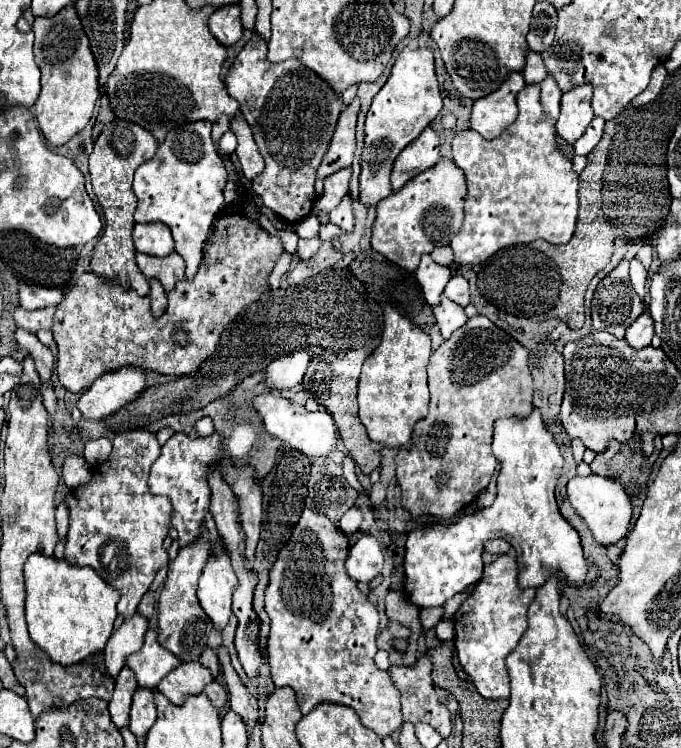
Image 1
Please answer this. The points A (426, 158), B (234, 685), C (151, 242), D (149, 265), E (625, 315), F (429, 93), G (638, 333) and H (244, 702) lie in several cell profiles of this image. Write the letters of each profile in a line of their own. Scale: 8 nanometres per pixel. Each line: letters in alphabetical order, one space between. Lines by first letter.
A
B H
C
D
E
F
G

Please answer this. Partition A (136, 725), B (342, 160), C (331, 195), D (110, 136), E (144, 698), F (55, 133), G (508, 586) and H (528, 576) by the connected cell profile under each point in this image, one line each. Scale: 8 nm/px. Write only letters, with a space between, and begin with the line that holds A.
A E
B
C
D
F
G
H

